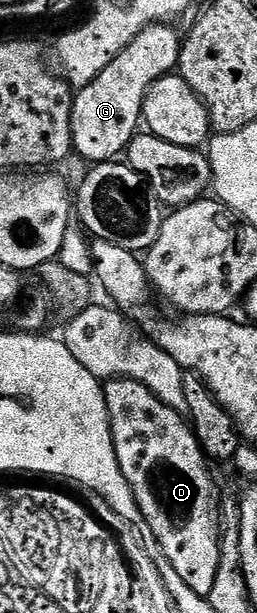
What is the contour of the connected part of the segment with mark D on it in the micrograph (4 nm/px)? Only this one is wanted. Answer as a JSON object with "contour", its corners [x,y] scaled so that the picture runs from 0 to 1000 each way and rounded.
{"contour":[[[490,613],[416,618],[405,638],[451,747],[537,808],[537,824],[568,840],[568,850],[591,858],[626,896],[669,917],[685,936],[763,964],[763,969],[809,974],[825,966],[852,920],[852,824],[840,821],[852,804],[837,790],[837,772],[817,772],[809,746],[770,724],[767,708],[739,685],[665,662],[646,662],[576,631]]]}

